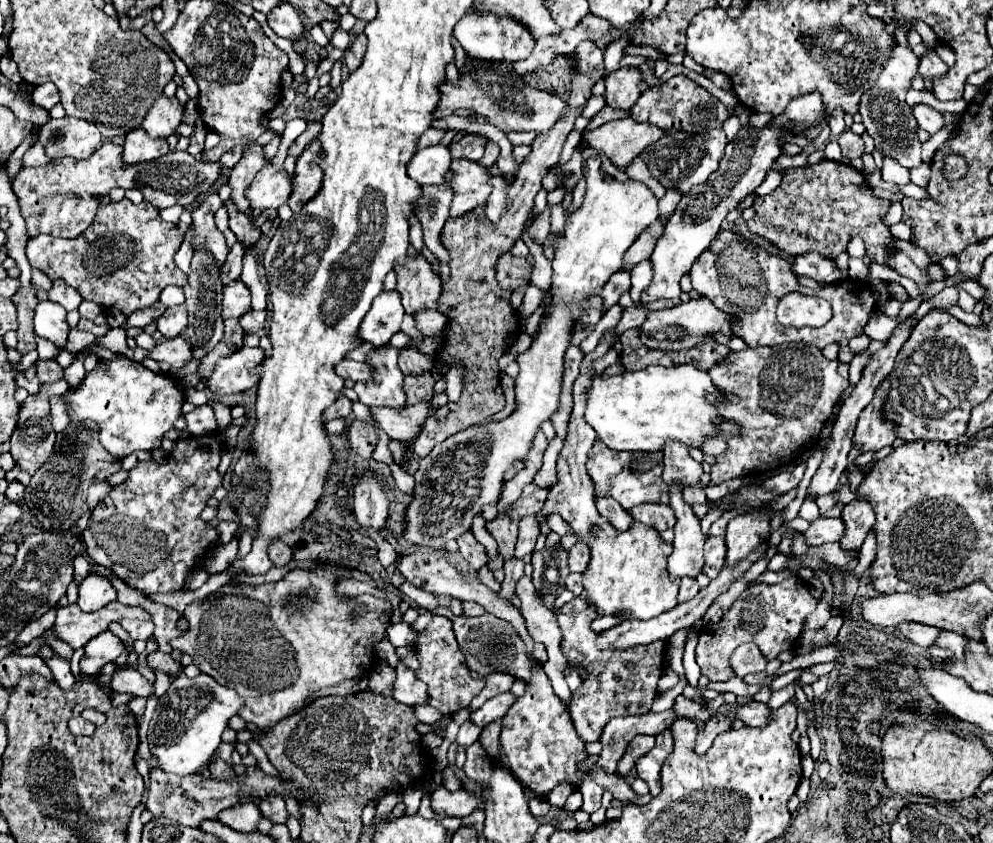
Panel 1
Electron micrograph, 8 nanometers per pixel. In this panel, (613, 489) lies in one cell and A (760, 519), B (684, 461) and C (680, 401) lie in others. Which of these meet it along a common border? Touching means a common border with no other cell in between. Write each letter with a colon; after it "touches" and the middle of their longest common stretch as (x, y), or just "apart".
A: apart
B: touches (661, 468)
C: touches (625, 451)

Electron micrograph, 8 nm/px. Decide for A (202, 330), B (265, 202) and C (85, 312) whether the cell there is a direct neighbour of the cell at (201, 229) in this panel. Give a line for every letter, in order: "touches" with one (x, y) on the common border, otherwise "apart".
A: touches (210, 255)
B: apart
C: apart

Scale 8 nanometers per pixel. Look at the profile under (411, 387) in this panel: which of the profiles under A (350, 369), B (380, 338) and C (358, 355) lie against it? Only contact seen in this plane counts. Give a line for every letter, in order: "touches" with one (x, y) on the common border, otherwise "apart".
A: apart
B: apart
C: apart

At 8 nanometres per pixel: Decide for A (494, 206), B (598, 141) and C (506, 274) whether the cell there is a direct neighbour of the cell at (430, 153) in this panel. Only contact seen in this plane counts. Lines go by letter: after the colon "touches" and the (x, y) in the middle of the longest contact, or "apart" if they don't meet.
A: apart
B: apart
C: apart

